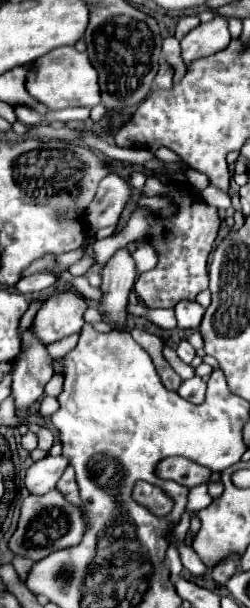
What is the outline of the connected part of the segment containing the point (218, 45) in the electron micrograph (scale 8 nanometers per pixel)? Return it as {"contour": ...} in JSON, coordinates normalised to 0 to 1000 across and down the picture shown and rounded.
{"contour":[[[856,28],[832,38],[800,38],[784,48],[768,48],[728,67],[728,94],[752,107],[760,100],[792,94],[824,94],[840,87],[888,84],[912,77],[928,58],[912,51],[912,31],[904,28]]]}

